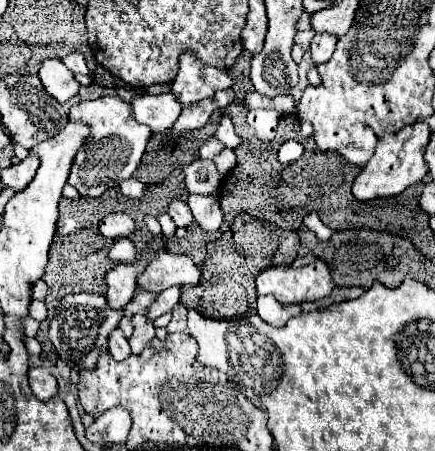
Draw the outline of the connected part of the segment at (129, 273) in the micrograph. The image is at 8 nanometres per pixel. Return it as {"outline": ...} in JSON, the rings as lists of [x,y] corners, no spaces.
{"outline":[[[164,237],[162,239],[152,239],[150,249],[144,255],[140,255],[138,263],[130,263],[130,265],[118,263],[114,269],[110,269],[106,273],[106,285],[108,285],[106,301],[108,301],[110,309],[120,311],[120,309],[124,309],[128,305],[128,301],[132,299],[132,295],[136,291],[136,277],[138,277],[138,273],[144,271],[148,261],[162,247],[164,247]]]}

